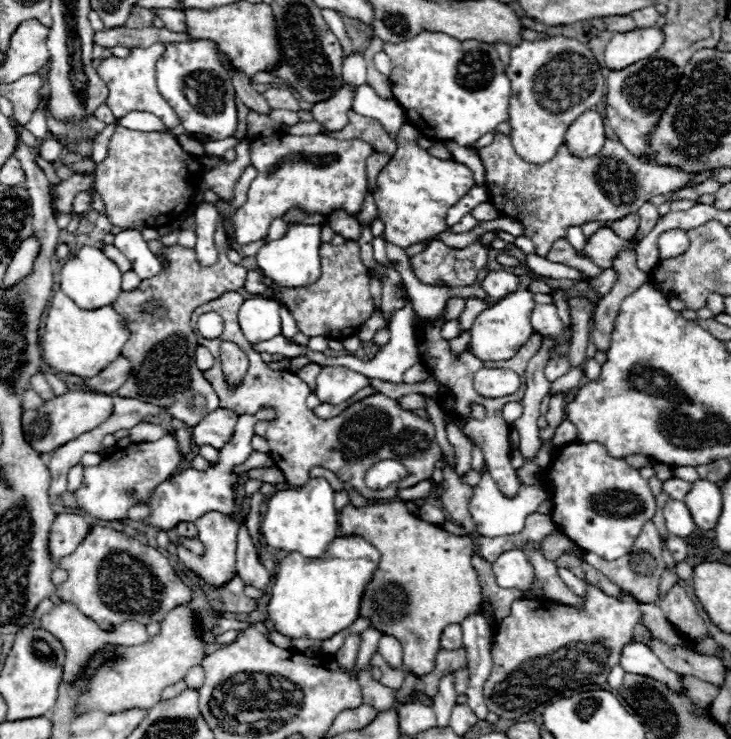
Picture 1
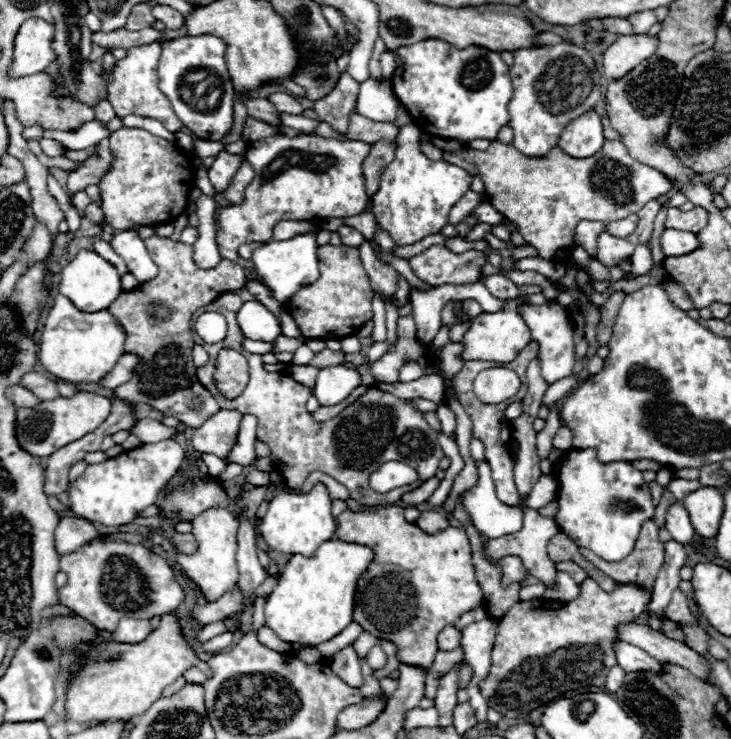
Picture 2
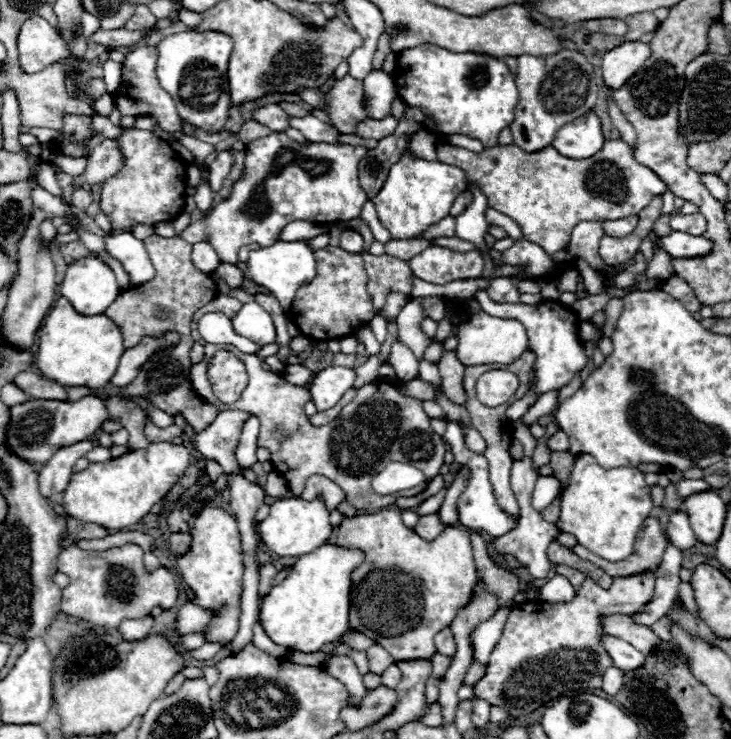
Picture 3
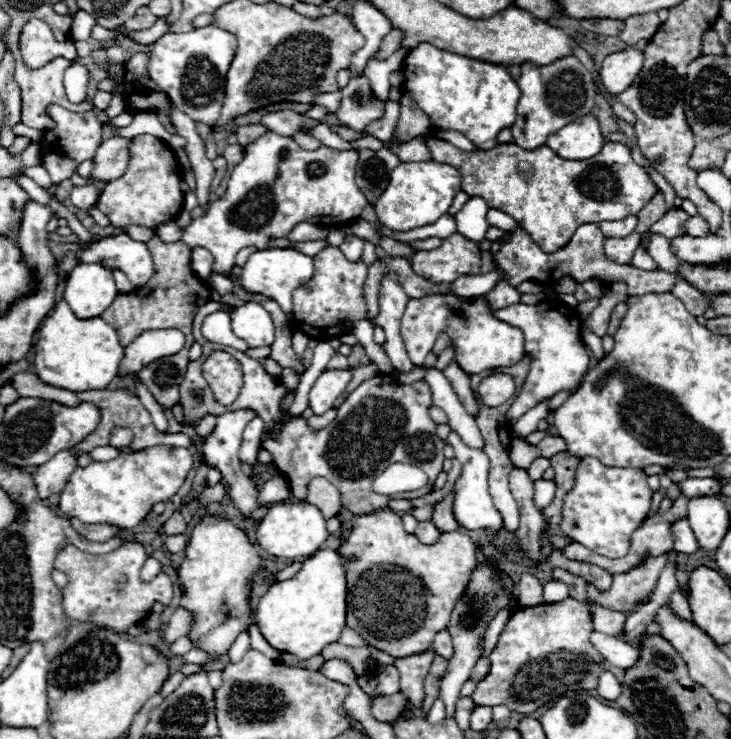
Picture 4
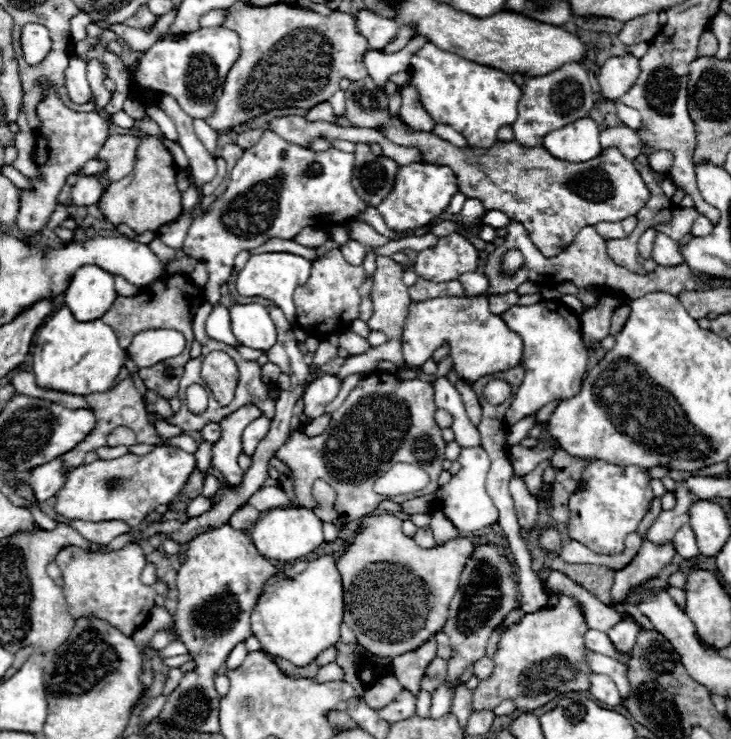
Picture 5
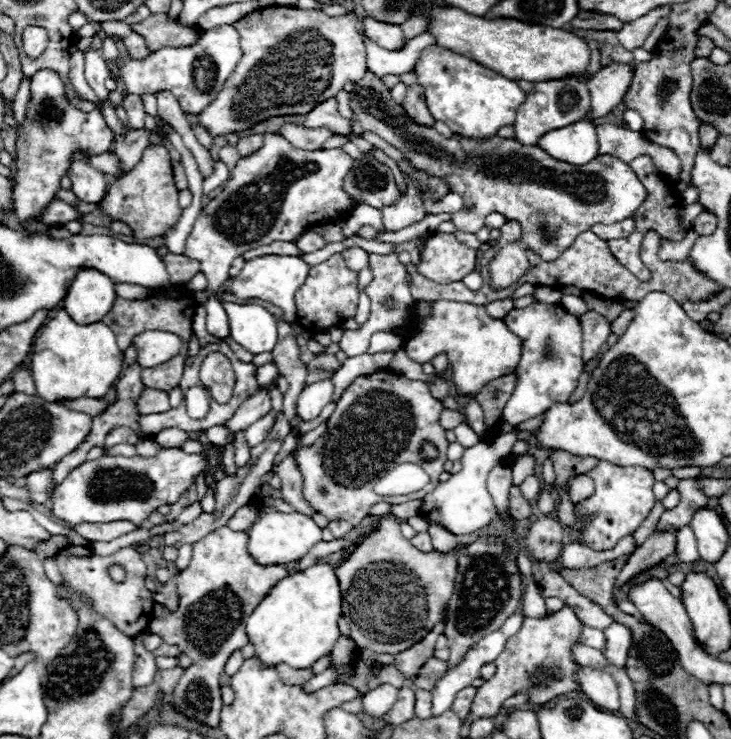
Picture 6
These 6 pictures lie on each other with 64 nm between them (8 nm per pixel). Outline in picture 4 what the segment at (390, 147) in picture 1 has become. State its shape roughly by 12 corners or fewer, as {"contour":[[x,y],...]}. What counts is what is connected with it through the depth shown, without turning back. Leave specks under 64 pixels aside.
{"contour":[[386,104],[384,118],[364,128],[378,140],[388,140],[398,122],[398,104]]}

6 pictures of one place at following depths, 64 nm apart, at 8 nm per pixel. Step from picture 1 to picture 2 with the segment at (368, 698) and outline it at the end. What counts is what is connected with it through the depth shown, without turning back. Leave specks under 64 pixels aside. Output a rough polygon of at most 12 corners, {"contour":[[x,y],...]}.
{"contour":[[360,660],[364,674],[364,698],[382,696],[378,680],[366,660]]}

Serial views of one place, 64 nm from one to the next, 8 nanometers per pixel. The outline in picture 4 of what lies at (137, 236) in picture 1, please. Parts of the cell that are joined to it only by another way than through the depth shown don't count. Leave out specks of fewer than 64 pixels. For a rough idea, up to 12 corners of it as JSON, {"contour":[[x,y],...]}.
{"contour":[[128,234],[102,238],[56,268],[100,262],[120,268],[134,286],[154,276],[146,244]]}

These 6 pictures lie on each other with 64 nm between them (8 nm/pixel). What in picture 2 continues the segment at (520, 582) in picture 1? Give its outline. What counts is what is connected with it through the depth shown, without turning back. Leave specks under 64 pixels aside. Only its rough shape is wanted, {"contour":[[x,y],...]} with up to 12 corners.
{"contour":[[504,556],[496,568],[502,586],[528,576],[520,556]]}

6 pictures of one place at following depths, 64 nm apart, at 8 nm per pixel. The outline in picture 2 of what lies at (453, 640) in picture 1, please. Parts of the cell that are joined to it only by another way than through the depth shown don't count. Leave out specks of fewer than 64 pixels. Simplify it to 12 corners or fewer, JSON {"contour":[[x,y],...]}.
{"contour":[[454,626],[440,632],[440,650],[460,646],[460,634]]}

